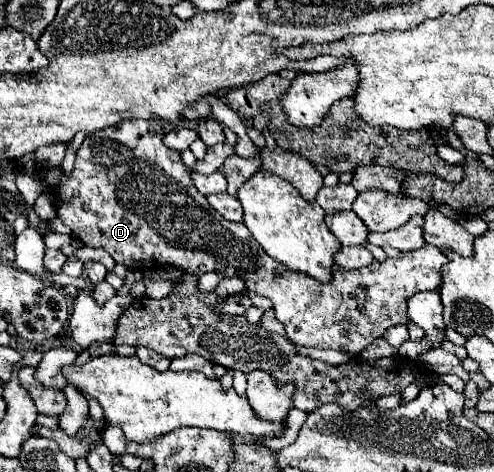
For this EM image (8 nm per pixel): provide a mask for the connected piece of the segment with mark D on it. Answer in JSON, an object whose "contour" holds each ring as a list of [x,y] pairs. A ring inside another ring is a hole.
{"contour":[[[160,119],[148,121],[120,121],[110,129],[90,133],[80,149],[76,151],[76,163],[70,175],[60,175],[60,185],[56,185],[50,195],[56,197],[56,215],[64,225],[72,229],[72,235],[88,247],[106,249],[116,263],[136,271],[154,271],[154,267],[178,265],[184,273],[202,275],[206,271],[222,273],[224,277],[240,277],[246,281],[248,291],[256,291],[274,303],[276,319],[284,325],[286,337],[302,347],[334,349],[348,355],[360,355],[372,341],[382,337],[388,327],[408,325],[408,297],[420,291],[436,291],[442,285],[442,265],[448,261],[446,255],[424,245],[416,251],[402,251],[402,257],[388,257],[384,261],[374,261],[360,269],[336,269],[334,279],[324,285],[312,281],[308,275],[294,273],[288,267],[274,261],[262,245],[254,239],[244,223],[224,221],[214,209],[210,209],[206,197],[194,187],[190,171],[180,159],[180,153],[168,149],[164,143],[164,123]]]}

